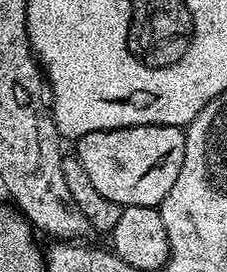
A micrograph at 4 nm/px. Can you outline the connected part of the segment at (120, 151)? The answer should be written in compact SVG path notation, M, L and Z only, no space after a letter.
M130 125L124 129L93 131L78 138L74 156L78 157L85 175L113 203L121 207L158 206L169 195L181 163L185 163L186 132L178 125Z

